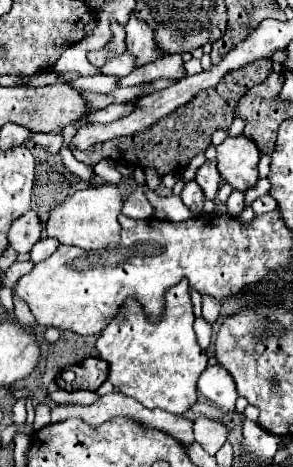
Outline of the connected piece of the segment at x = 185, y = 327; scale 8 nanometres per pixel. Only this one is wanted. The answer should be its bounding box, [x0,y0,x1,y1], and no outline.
[96,280,208,414]

